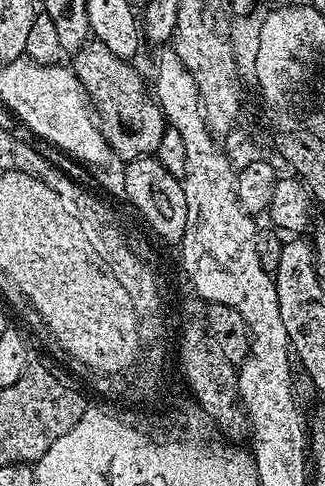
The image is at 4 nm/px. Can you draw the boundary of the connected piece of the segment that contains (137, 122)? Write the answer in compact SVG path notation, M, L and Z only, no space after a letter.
M87 40L72 55L72 69L90 97L102 134L110 145L113 157L122 158L123 163L153 155L160 144L160 136L168 128L166 117L152 97L147 83L146 86L142 83L134 65L133 61L112 56L112 51L104 44L93 40Z

